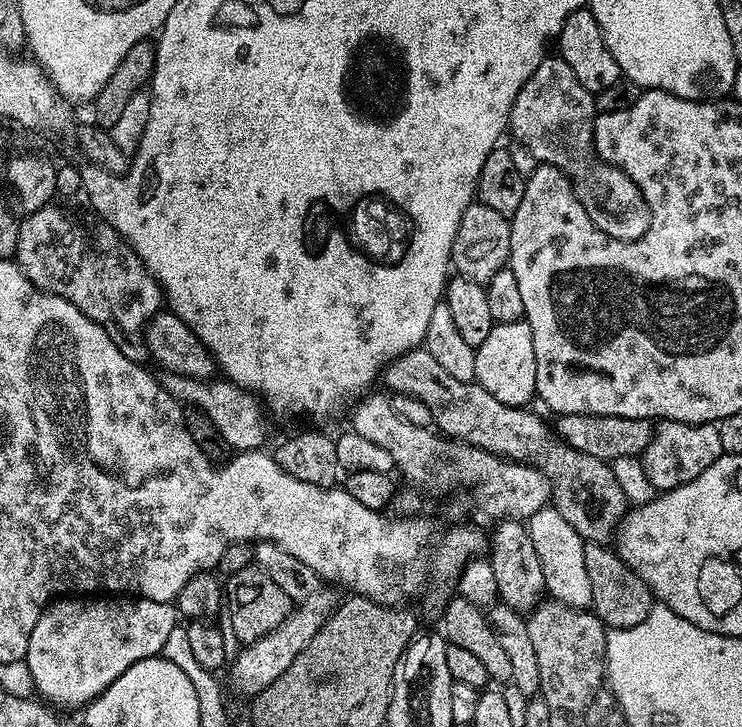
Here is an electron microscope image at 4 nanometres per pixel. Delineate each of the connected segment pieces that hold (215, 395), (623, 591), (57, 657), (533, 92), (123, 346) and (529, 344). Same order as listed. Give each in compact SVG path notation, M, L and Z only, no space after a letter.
M161 371L158 376L160 385L180 401L181 405L200 408L214 426L218 426L218 434L226 438L229 449L236 452L251 452L265 447L264 439L268 436L268 420L264 417L265 405L253 393L239 388L227 378L211 380L195 380L182 374Z
M585 543L586 575L590 578L590 594L592 595L591 611L604 623L605 629L629 628L638 626L638 622L646 622L650 610L654 606L651 590L622 562L620 555L608 544Z
M104 594L89 600L92 600L89 604L79 604L76 598L57 599L51 606L45 607L30 634L26 657L28 676L36 687L35 695L57 709L83 709L91 700L102 695L119 676L126 674L134 662L161 655L166 638L170 638L170 630L178 626L178 613L172 602L154 602L128 594Z
M548 54L538 66L538 70L530 74L526 86L522 86L522 90L518 92L512 113L508 115L508 127L510 136L516 139L515 143L530 150L530 154L534 154L537 162L554 166L571 179L580 208L586 210L590 222L594 222L594 226L602 230L602 234L610 234L610 238L618 238L622 242L640 240L646 234L646 230L650 230L650 206L634 181L611 162L602 160L596 152L594 138L597 115L595 95L588 92L586 86L582 86L582 82L578 82L574 70L566 66L560 55Z
M54 207L27 213L20 220L16 263L33 286L74 302L86 318L98 322L114 338L114 346L130 362L144 364L149 359L144 332L165 303L159 284L150 270L146 270L142 258L106 221L97 219L95 228Z
M526 320L492 326L489 337L476 348L475 381L504 405L525 407L535 397L537 363L534 359L533 331Z

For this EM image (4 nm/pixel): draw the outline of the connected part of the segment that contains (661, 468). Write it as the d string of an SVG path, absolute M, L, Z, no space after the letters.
M677 420L663 421L653 431L652 441L642 453L646 478L660 492L668 492L671 488L682 486L702 470L706 470L722 454L722 441L718 438L716 424L687 424Z

